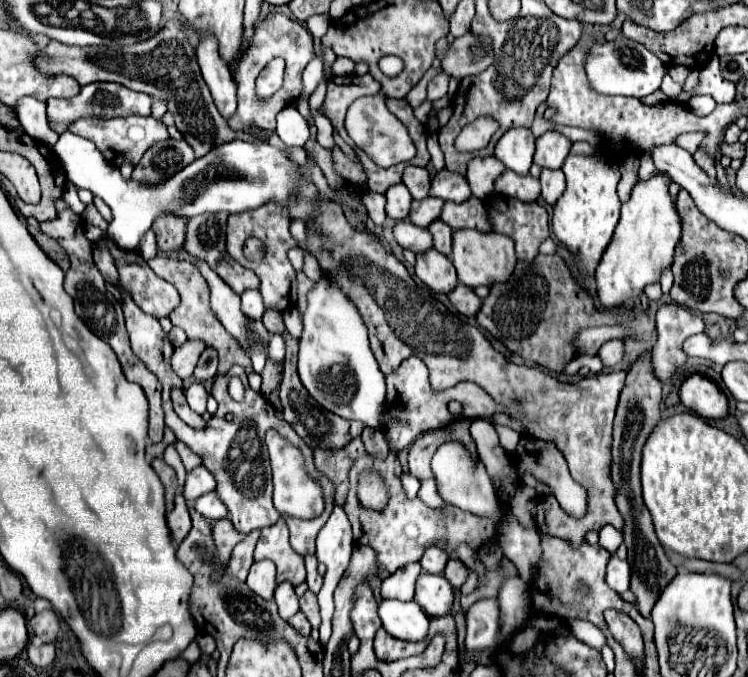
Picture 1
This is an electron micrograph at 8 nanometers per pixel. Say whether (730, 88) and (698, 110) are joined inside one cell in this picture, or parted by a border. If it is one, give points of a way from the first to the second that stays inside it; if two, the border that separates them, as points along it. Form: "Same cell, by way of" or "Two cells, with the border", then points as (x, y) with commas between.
Two cells, with the border (688, 105), (688, 103), (693, 98), (702, 95), (712, 96), (715, 99), (716, 105)

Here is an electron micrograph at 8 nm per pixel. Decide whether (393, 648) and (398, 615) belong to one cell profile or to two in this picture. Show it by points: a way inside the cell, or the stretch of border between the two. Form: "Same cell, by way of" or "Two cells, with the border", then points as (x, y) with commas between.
Two cells, with the border (382, 627), (389, 634), (391, 634), (391, 636), (394, 636), (399, 640), (423, 641), (424, 639), (428, 638)

